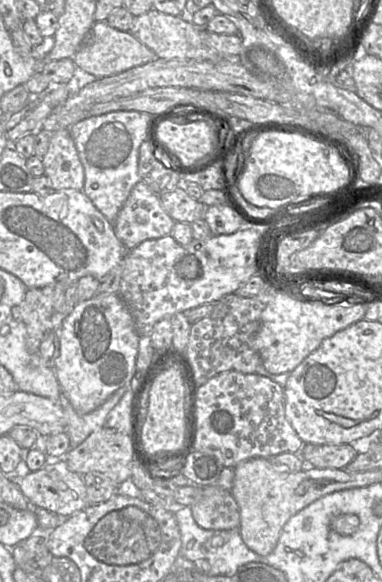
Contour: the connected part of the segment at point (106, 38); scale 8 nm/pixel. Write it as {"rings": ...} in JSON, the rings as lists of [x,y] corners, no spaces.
{"rings":[[[104,21],[93,24],[90,33],[72,59],[79,69],[100,79],[146,64],[157,58],[151,49],[130,32],[120,31]]]}

